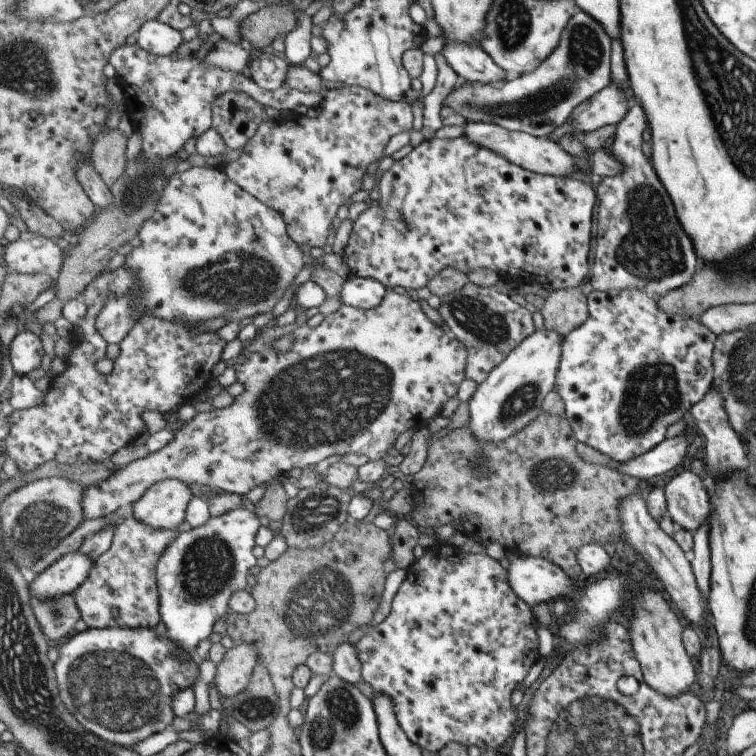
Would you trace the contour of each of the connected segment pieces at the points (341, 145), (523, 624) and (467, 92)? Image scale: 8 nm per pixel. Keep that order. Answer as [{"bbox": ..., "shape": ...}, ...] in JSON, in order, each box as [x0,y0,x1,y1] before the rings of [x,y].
[{"bbox":[224,85,413,247],"shape":[[[339,85],[329,88],[324,94],[322,112],[315,118],[293,115],[280,120],[263,121],[257,134],[244,146],[238,159],[224,168],[233,182],[247,190],[263,204],[278,210],[287,222],[291,238],[299,245],[322,247],[327,244],[333,218],[339,207],[348,202],[353,194],[363,190],[363,178],[367,176],[369,164],[378,166],[385,157],[385,148],[393,136],[413,128],[413,108],[407,102],[391,102],[374,90],[359,85]]]},{"bbox":[355,543,540,754],"shape":[[[436,543],[427,548],[423,556],[414,562],[406,570],[406,578],[391,604],[390,613],[370,633],[367,633],[355,645],[362,664],[362,675],[366,682],[371,684],[376,691],[385,693],[394,702],[395,712],[399,724],[406,731],[411,742],[418,744],[435,754],[440,753],[445,745],[458,742],[465,746],[477,746],[483,751],[484,746],[500,749],[513,732],[519,715],[511,704],[511,694],[521,682],[527,678],[531,666],[540,659],[538,623],[531,610],[531,605],[519,598],[519,594],[511,588],[509,582],[509,570],[503,568],[498,560],[487,554],[454,552],[446,543]]]},{"bbox":[443,10,613,137],"shape":[[[579,10],[573,18],[570,20],[570,24],[567,25],[566,30],[562,34],[562,41],[560,42],[555,52],[551,54],[549,58],[541,65],[539,68],[536,68],[533,72],[525,73],[524,75],[519,75],[516,77],[510,77],[503,85],[492,85],[492,84],[483,84],[482,82],[468,82],[462,79],[459,79],[456,86],[452,88],[452,91],[446,96],[443,100],[443,105],[445,107],[451,108],[454,112],[457,112],[460,116],[465,118],[466,123],[468,122],[493,122],[493,124],[498,124],[507,128],[507,130],[512,130],[515,132],[524,132],[525,134],[532,134],[536,137],[549,137],[553,136],[557,132],[559,126],[571,117],[571,114],[575,109],[578,108],[582,102],[585,102],[588,98],[594,97],[596,94],[599,94],[601,90],[609,88],[611,86],[611,81],[613,79],[612,75],[612,38],[607,34],[607,30],[603,28],[601,22],[597,22],[596,18],[589,16],[588,12],[583,12]]]}]

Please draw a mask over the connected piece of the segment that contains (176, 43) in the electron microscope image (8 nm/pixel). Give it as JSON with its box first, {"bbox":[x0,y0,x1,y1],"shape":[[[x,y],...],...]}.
{"bbox":[136,21,184,56],"shape":[[[159,21],[147,22],[138,32],[136,42],[155,56],[171,56],[184,43],[183,34]]]}

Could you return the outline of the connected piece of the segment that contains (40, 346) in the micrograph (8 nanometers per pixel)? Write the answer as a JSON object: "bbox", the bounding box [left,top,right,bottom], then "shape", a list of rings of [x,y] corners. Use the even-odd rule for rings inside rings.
{"bbox":[11,329,45,376],"shape":[[[22,329],[11,345],[11,360],[17,375],[27,376],[41,368],[45,346],[40,335]]]}

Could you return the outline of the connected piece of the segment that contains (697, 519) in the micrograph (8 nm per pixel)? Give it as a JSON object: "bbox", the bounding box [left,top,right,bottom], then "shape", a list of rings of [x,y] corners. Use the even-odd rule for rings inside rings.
{"bbox":[664,470,710,532],"shape":[[[685,470],[673,476],[664,486],[666,514],[681,530],[693,532],[707,522],[710,495],[706,483],[693,472]]]}

